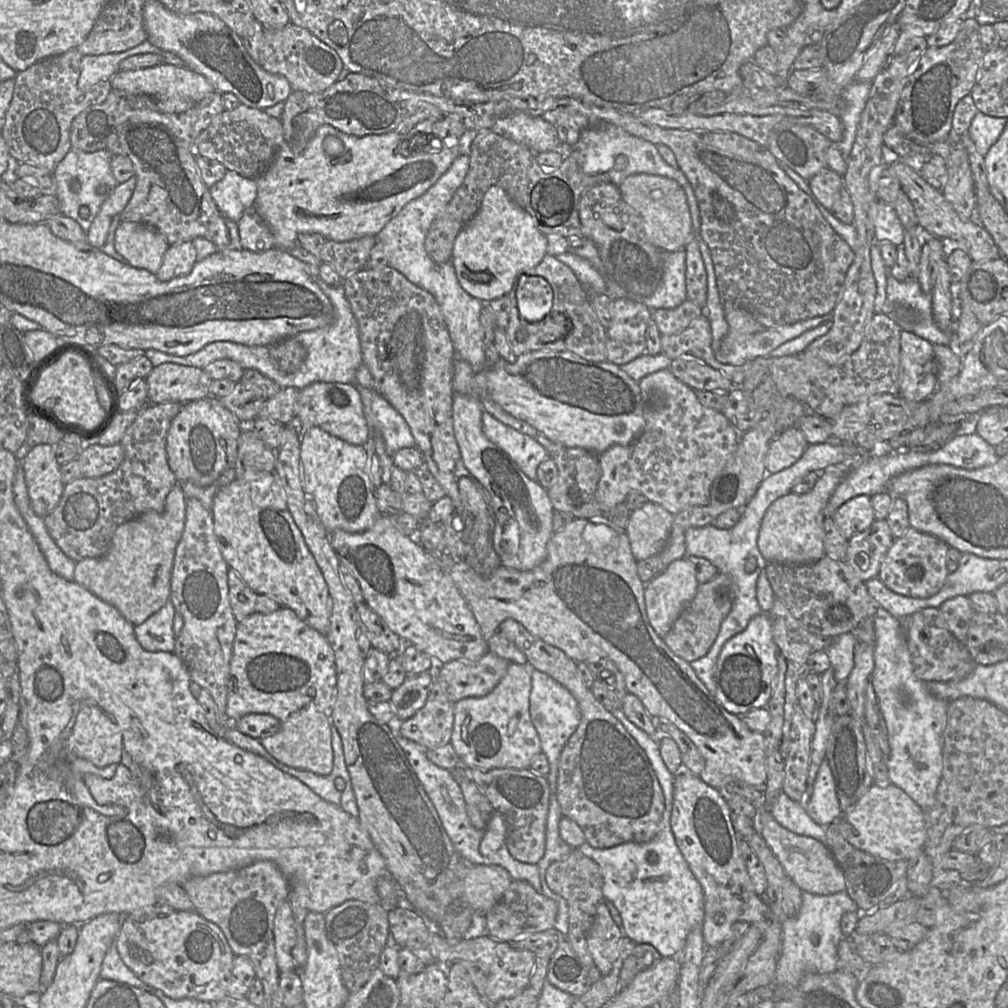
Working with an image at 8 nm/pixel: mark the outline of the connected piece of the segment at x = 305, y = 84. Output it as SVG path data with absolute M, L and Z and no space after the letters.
M289 23L279 30L265 30L260 66L271 74L284 76L294 92L323 92L347 73L337 52L319 40L309 30Z

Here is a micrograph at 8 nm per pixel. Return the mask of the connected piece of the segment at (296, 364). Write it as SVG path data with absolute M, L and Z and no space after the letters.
M295 335L289 336L268 346L276 367L287 374L296 372L307 355L305 346L294 337Z

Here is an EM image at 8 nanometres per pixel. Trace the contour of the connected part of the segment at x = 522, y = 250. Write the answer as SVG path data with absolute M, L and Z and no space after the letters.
M492 186L485 193L477 214L457 235L450 263L461 287L474 298L489 302L506 297L518 276L527 269L537 266L545 255L546 235L537 229L532 217L516 205L502 188Z

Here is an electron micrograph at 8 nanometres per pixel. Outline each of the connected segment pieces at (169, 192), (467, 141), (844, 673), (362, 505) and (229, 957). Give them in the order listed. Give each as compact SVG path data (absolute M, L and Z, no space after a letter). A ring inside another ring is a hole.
M112 89L103 103L92 105L75 117L70 128L71 149L79 150L86 153L93 153L99 150L108 150L114 156L124 156L131 161L135 172L134 176L136 178L136 186L128 204L119 215L119 221L136 222L148 225L160 232L160 234L163 235L164 238L167 240L169 245L176 245L183 242L192 242L193 239L202 237L213 243L218 248L218 250L243 249L239 246L239 236L236 222L225 218L217 208L214 200L211 197L209 191L210 187L207 187L201 179L196 162L198 155L195 152L195 141L197 137L209 125L213 118L215 118L224 110L225 109L223 106L222 94L216 90L206 95L201 101L193 105L185 112L169 114L161 112L157 108L155 100L150 96L132 95L124 91Z
M322 125L303 149L301 146L290 146L285 140L282 142L268 167L256 179L256 211L272 231L275 247L285 251L290 250L303 233L316 233L336 241L375 237L410 201L434 185L455 159L462 154L468 155L475 133L466 129L457 144L444 145L436 151L424 149L413 154L411 136L400 135L400 132L358 137L345 134L330 125ZM328 136L336 136L343 142L345 152L341 156L327 155L324 141Z
M850 631L832 639L831 645L826 649L834 679L838 683L846 683L854 667L855 645L855 635Z
M318 427L301 433L300 462L303 490L326 529L362 532L370 528L379 515L376 486L367 466L368 451L350 444Z
M161 905L138 909L125 916L115 946L122 961L140 980L173 999L192 998L216 1003L228 996L235 955L221 929L195 911Z

